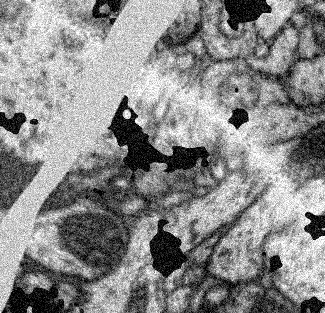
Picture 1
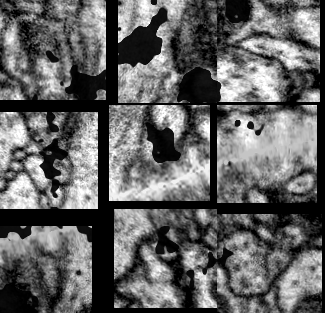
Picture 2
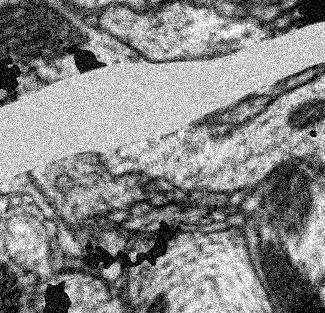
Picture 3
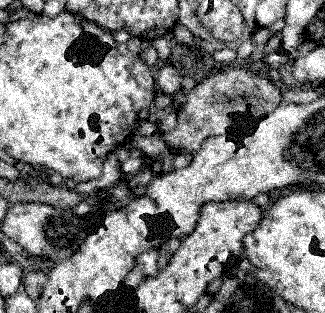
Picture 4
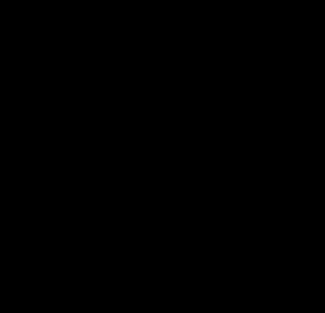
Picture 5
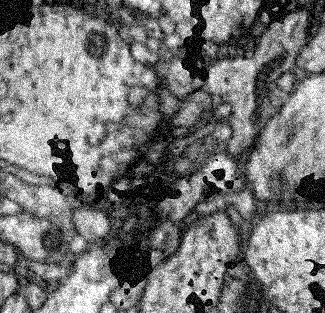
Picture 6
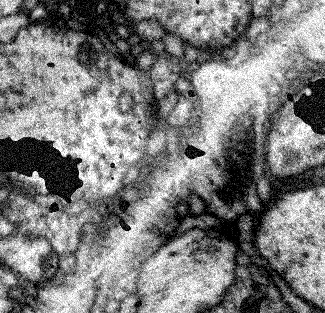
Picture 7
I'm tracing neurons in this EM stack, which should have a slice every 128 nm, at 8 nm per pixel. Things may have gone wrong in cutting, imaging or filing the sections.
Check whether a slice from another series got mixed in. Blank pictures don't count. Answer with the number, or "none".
2

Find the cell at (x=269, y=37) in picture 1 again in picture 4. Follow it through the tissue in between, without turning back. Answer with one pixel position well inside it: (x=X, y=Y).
(x=273, y=8)

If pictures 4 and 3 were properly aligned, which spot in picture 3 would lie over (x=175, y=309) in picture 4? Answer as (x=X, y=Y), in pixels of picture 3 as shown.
(x=259, y=17)

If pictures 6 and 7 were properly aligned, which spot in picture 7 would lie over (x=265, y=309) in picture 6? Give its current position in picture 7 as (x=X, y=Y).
(x=284, y=294)

